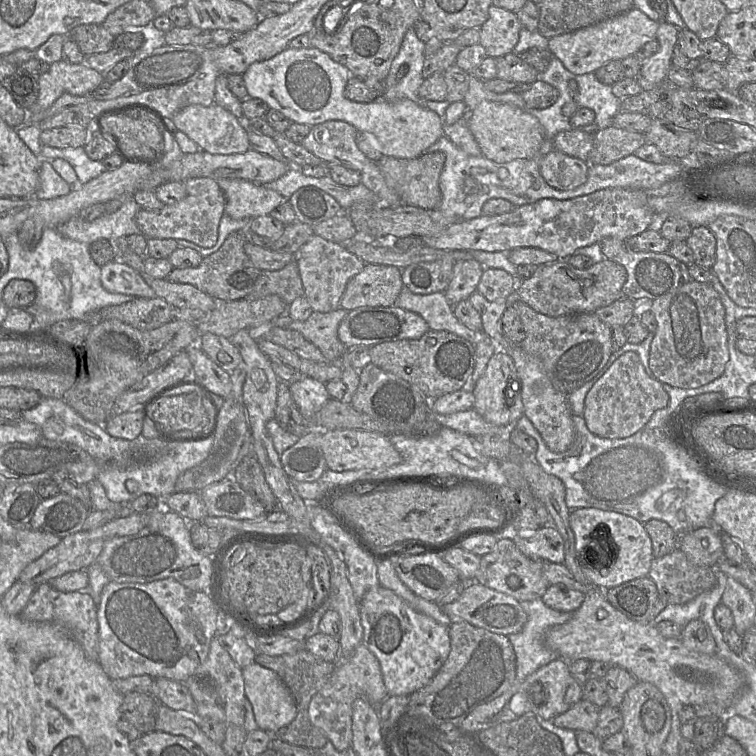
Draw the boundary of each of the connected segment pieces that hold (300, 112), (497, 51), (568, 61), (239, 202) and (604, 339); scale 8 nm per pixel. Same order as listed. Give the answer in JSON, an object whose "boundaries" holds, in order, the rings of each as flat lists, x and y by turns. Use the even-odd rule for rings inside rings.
{"boundaries":[[[313,47,287,48,271,59,252,63,242,74,248,97,261,99,270,109,279,111,290,122,310,127,330,120,347,122,354,126,359,134,369,135,383,156,401,159,419,157,444,135,444,119,424,106,422,101,414,102,409,99,389,101,378,98,370,103,357,103,347,99,344,96,344,89,352,76,345,66]],[[491,5,489,8,489,17,480,29,479,44,486,51,487,56,497,58,514,51,514,47,519,40,519,32,522,28,516,13,503,8]],[[632,8,597,24,551,37,548,49,570,72,579,75,595,73,609,61,622,60,635,55,642,45,656,38,659,25,637,8]],[[229,179,225,187,225,214,235,220,269,215,285,201,280,193,248,180]],[[521,300,512,306,518,310,526,333,521,347,539,360,539,366,553,387,565,396,594,378,610,358,612,329,595,313,550,317,535,311]]]}

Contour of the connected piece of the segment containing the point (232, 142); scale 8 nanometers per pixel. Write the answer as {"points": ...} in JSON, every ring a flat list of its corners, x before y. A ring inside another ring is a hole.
{"points":[[215,103,210,106,189,105,178,111,171,120,177,130,182,131,201,150,208,153,228,155,245,153,251,149,246,122,243,119,238,119,231,112]]}

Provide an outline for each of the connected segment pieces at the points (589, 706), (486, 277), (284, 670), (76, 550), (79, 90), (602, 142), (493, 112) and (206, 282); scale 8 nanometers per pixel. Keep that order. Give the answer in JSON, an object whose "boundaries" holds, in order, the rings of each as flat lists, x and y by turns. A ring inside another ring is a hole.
{"boundaries":[[[581,699,568,711,559,714,551,721,560,728,592,732,598,723,599,710,600,708,590,701]],[[484,268,477,291,488,301,506,302,506,298,516,288,516,279,507,271,497,268]],[[363,642,347,662,328,662,307,650,293,655,257,654,254,662,276,672,295,700,295,719,275,733,270,733,272,737,294,746,320,750,329,740,338,751,346,751,352,747,353,702,365,697,372,706,378,707,389,696,379,661]],[[137,513,116,518,103,526,89,531,78,531,64,538,53,548,47,550,38,559,28,564,20,573,18,580,24,583,40,585,44,582,77,570,87,570,100,555,105,543,114,537,135,535,149,523,149,513]],[[64,59,56,61,50,64,47,72,39,75,38,98,29,113,48,109,63,94,89,95,103,80,103,74,84,62,74,64]],[[613,125,599,129,593,135,593,148,587,162,608,165,634,153,647,142,645,134,632,132]],[[483,100,474,109,468,110,468,126,482,155,496,163,537,155,545,133,540,121,530,113,511,104,489,100]],[[245,231,233,232,216,252,204,257,200,265,193,268,174,268,166,279,175,283,191,284,218,302,244,299,252,291,261,272,245,253,246,242]]]}

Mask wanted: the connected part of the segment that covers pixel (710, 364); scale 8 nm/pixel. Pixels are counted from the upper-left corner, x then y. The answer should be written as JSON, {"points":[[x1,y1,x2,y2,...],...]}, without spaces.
{"points":[[690,280,653,301,636,302,639,310,649,307,657,321,649,355,650,369,656,379,687,389,708,384,723,374,730,358,725,308,711,283]]}

